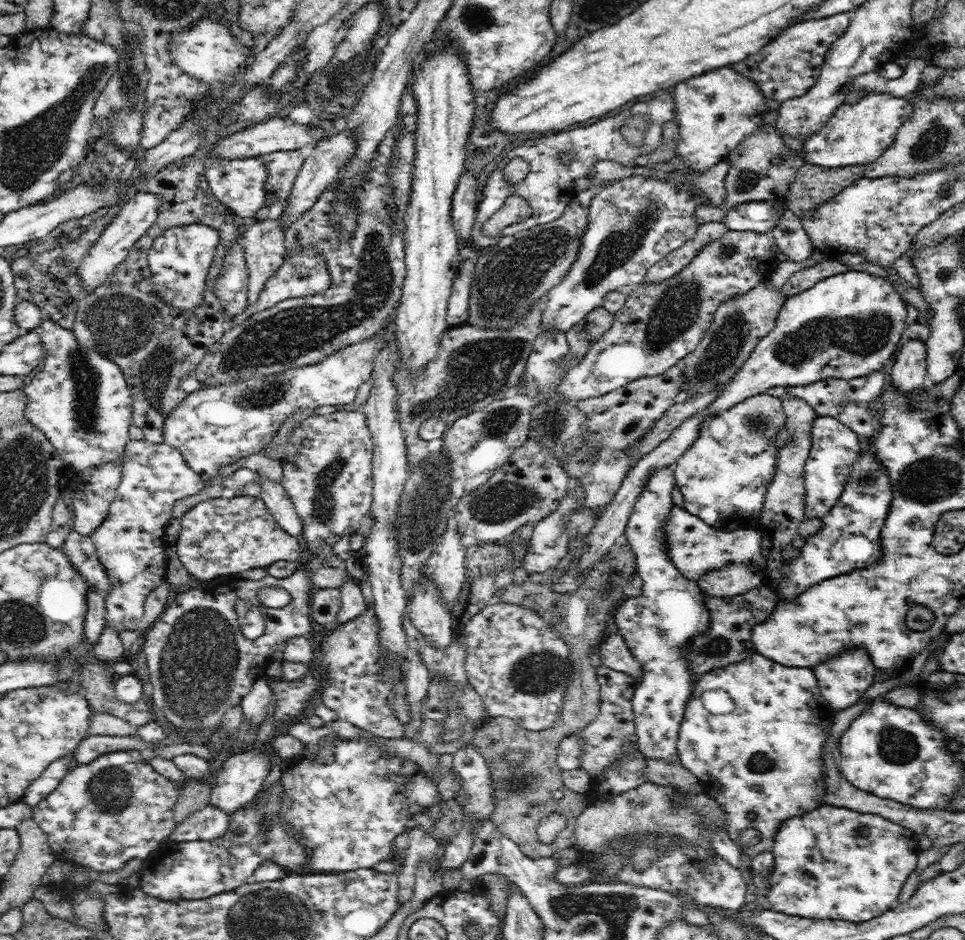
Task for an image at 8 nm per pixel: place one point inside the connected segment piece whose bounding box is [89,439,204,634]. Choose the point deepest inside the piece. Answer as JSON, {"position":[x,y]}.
{"position":[130,542]}

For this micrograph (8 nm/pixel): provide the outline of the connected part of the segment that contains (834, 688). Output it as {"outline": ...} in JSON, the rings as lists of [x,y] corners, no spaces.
{"outline":[[[853,649],[812,668],[820,692],[837,711],[856,704],[874,684],[877,670],[862,649]]]}

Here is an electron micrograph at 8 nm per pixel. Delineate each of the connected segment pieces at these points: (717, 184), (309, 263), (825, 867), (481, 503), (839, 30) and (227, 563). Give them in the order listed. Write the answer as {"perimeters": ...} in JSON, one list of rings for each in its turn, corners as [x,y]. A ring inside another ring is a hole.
{"perimeters":[[[[722,160],[704,173],[692,175],[688,181],[695,186],[695,193],[704,195],[707,199],[705,204],[711,206],[720,206],[726,197],[726,188],[724,180],[728,175],[730,164],[728,160]]],[[[312,247],[304,253],[301,251],[296,256],[292,256],[292,258],[286,258],[286,260],[283,260],[282,266],[266,281],[264,288],[258,295],[257,301],[255,303],[248,303],[240,314],[231,318],[233,324],[242,324],[252,314],[272,308],[281,300],[290,297],[305,297],[316,293],[323,294],[331,283],[331,274],[327,270],[324,257]]],[[[823,803],[822,806],[816,807],[804,816],[794,816],[782,823],[772,844],[774,870],[770,874],[770,884],[766,892],[770,908],[788,916],[848,920],[848,922],[856,923],[866,922],[890,910],[893,906],[892,902],[898,898],[906,879],[918,867],[918,855],[923,850],[918,844],[918,834],[912,829],[902,828],[874,814],[870,814],[872,840],[860,838],[858,830],[860,830],[862,818],[866,820],[866,814]],[[894,862],[904,868],[898,868],[898,872],[894,872]]],[[[526,439],[481,487],[457,500],[453,516],[455,526],[458,532],[474,536],[479,543],[506,540],[524,524],[537,523],[556,512],[569,487],[569,476],[556,455],[540,441]]],[[[846,12],[798,21],[786,28],[784,32],[780,32],[760,52],[754,52],[744,60],[729,66],[756,81],[766,98],[782,102],[801,97],[816,84],[828,49],[839,36],[842,36],[849,22],[850,16]]],[[[217,497],[201,501],[181,517],[181,530],[174,542],[176,552],[191,578],[218,581],[250,568],[265,568],[276,561],[298,562],[303,544],[275,521],[262,497]]]]}

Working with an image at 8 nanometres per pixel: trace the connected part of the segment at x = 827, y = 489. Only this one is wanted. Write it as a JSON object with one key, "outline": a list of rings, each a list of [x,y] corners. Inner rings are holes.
{"outline":[[[818,414],[815,416],[811,428],[809,459],[806,459],[805,462],[805,509],[803,514],[805,518],[824,517],[830,512],[830,508],[834,508],[837,499],[846,486],[846,480],[850,478],[852,466],[858,462],[860,456],[860,440],[858,440],[858,435],[850,427],[844,425],[842,421],[838,420],[838,417],[820,416]]]}

